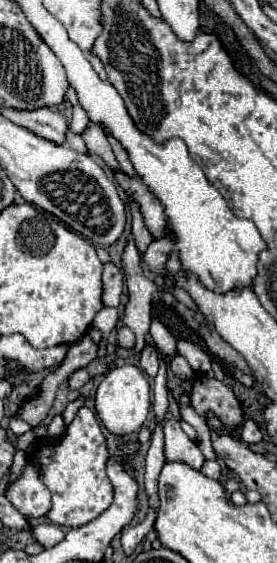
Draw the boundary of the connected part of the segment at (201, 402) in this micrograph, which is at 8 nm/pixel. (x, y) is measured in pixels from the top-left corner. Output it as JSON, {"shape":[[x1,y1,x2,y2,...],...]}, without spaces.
{"shape":[[207,377,195,379,191,405,199,415,213,411,229,431,243,423,243,411,239,401,235,399,231,387,227,387,219,379,207,379]]}

